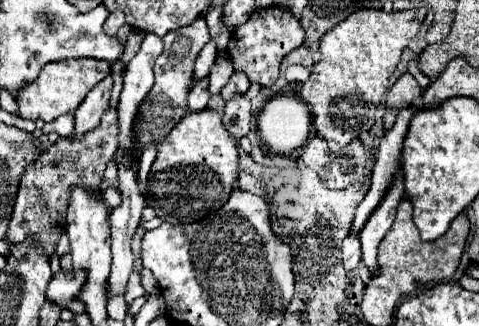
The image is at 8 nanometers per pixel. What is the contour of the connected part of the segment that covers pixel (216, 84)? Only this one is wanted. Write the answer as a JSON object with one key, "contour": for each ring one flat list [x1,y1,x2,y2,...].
{"contour":[[217,57,215,65,209,71,209,93,211,95,219,95,221,89,227,85,231,75,233,75,231,61,227,57]]}

